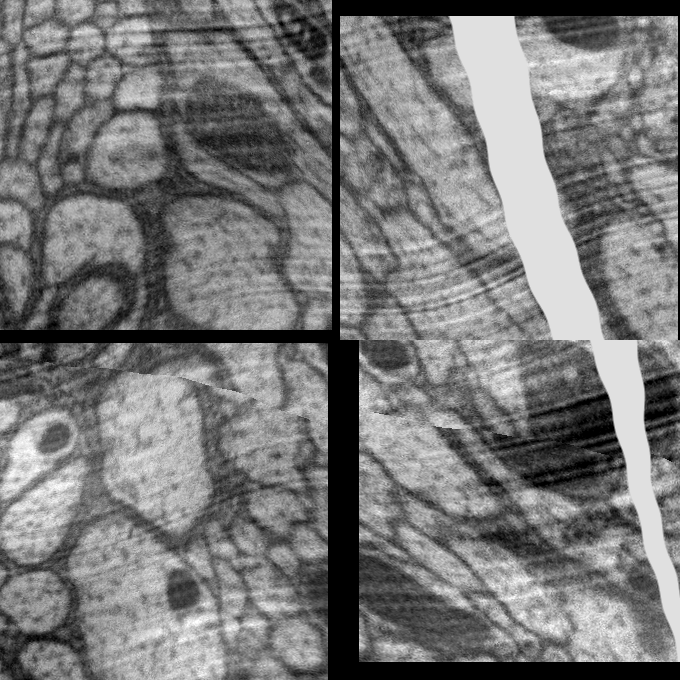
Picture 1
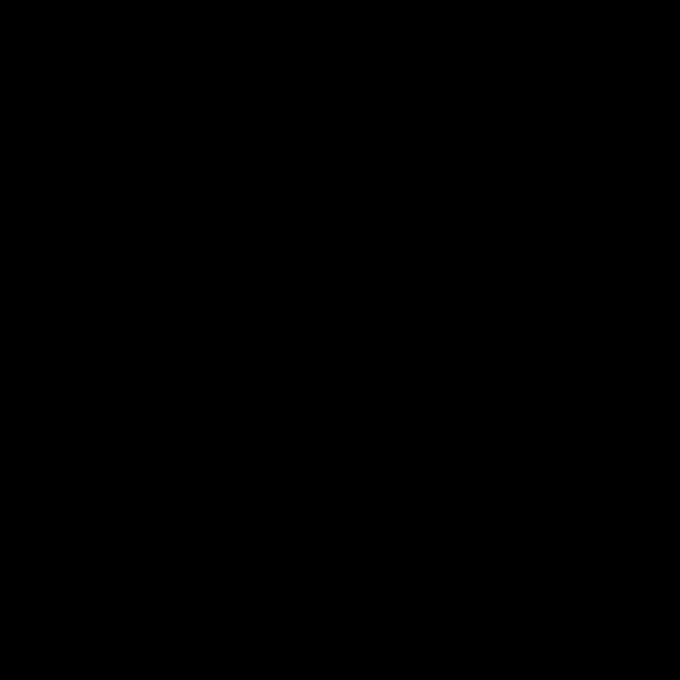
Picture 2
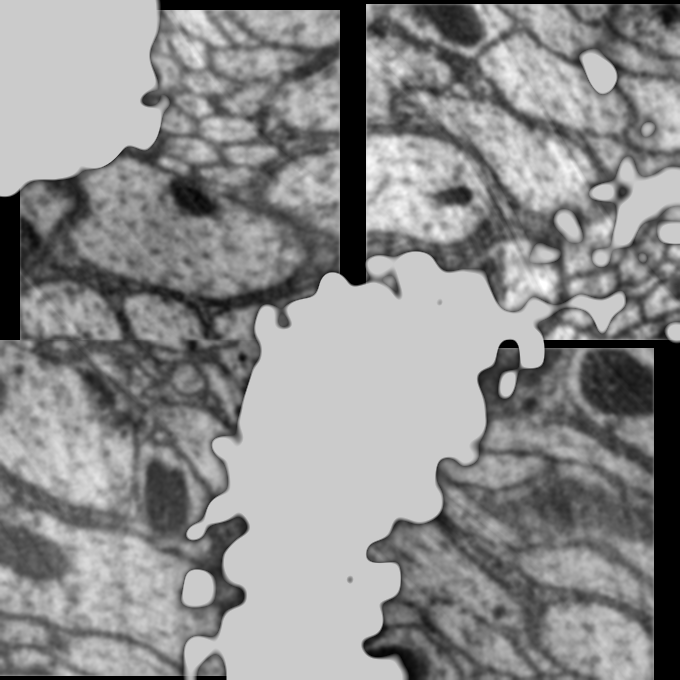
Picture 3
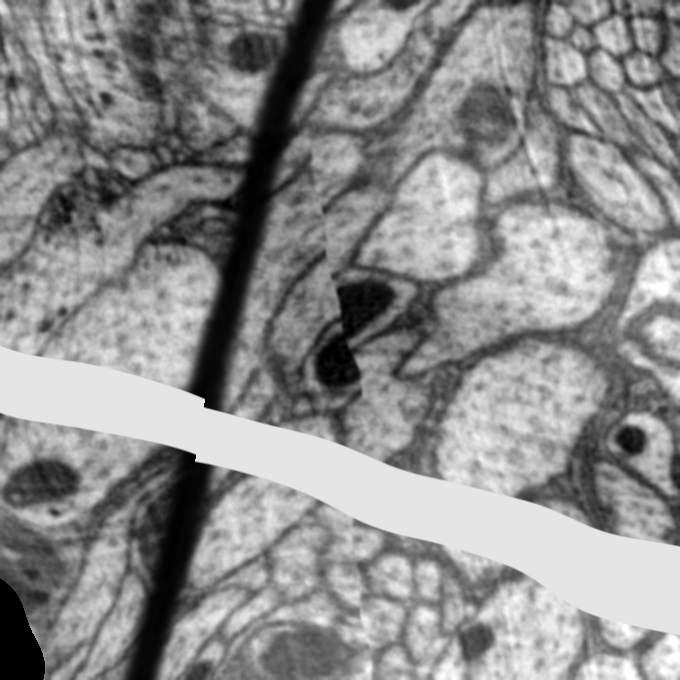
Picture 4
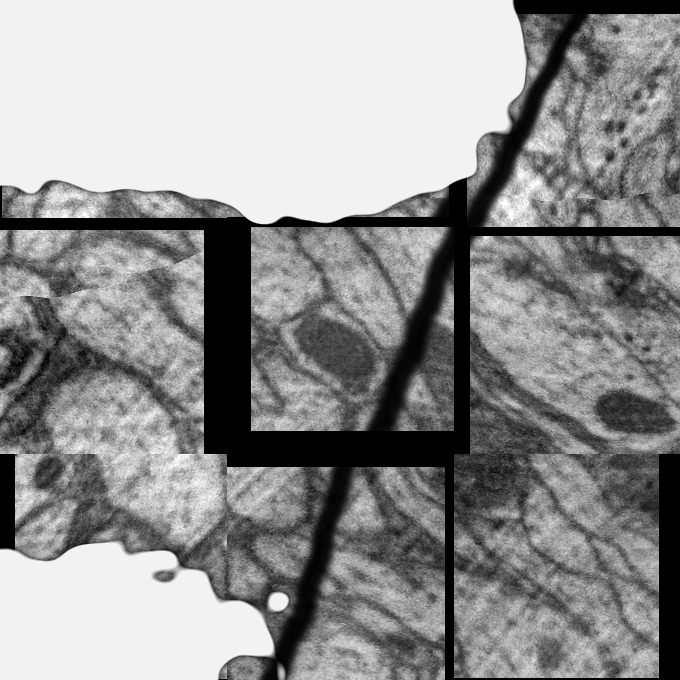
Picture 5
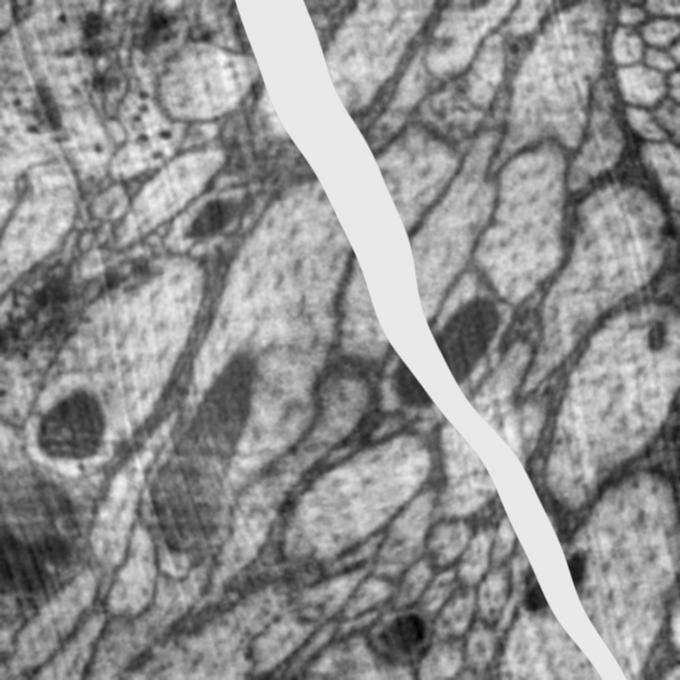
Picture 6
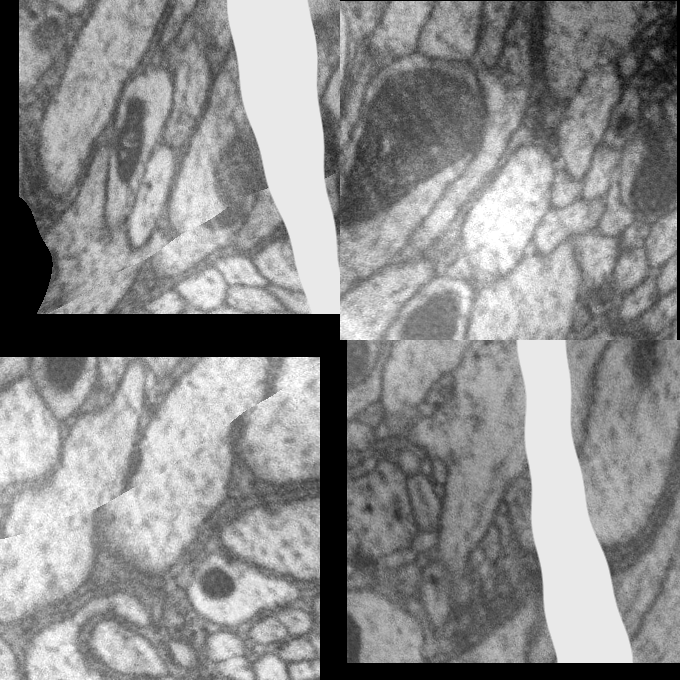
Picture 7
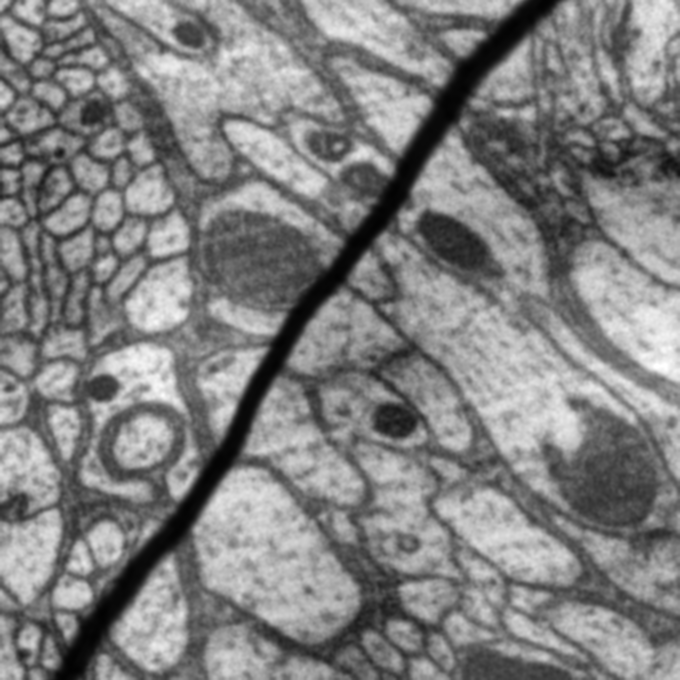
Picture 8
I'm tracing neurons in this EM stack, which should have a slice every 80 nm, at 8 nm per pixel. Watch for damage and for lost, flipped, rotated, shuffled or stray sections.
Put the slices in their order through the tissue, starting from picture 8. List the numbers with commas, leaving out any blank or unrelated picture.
8, 1, 7, 4, 5, 6, 3

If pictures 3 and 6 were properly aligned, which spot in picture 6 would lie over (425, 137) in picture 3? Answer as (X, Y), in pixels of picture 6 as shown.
(586, 356)

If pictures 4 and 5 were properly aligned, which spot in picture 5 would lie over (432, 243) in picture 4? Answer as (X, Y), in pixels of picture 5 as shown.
(278, 289)

